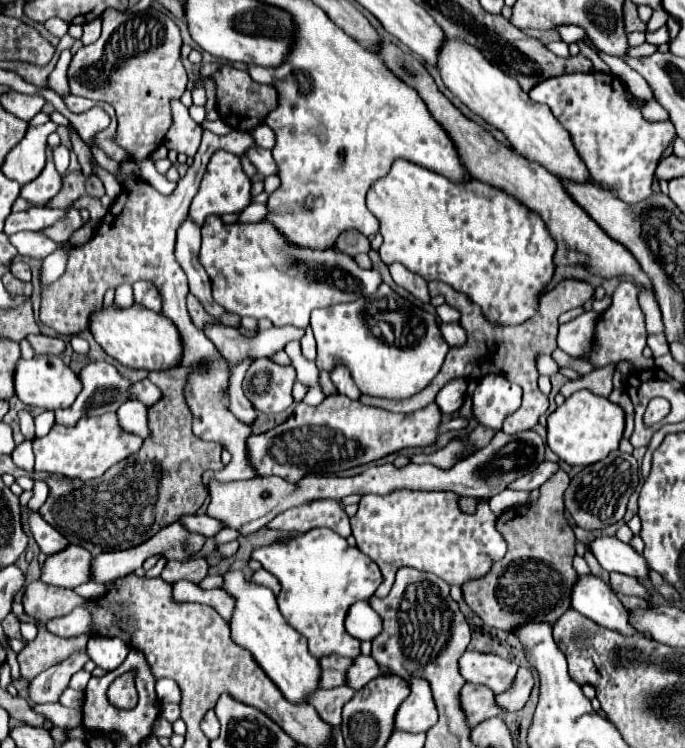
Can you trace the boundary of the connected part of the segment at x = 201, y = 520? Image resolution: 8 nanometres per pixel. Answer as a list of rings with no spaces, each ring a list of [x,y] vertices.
[[[203,514],[203,516],[183,516],[181,520],[179,520],[189,532],[201,532],[201,534],[205,534],[205,536],[217,536],[217,532],[219,530],[223,530],[225,528],[225,524],[221,524],[219,520],[213,520],[211,516],[207,516],[207,514]]]

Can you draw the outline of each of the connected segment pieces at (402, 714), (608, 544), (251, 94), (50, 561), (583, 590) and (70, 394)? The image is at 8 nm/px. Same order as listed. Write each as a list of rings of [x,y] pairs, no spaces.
[[[409,678],[407,684],[411,694],[403,700],[395,716],[395,728],[405,732],[427,732],[437,722],[437,710],[429,682],[425,678]]]
[[[601,536],[589,542],[589,550],[597,558],[597,562],[607,572],[619,572],[633,576],[637,580],[647,580],[647,562],[641,554],[637,554],[629,544],[613,538],[613,536]]]
[[[233,66],[219,68],[213,76],[215,88],[217,88],[217,112],[223,122],[227,122],[231,128],[241,132],[251,132],[259,124],[265,122],[265,116],[277,108],[277,90],[271,84],[257,84],[251,80],[247,70],[237,70]]]
[[[67,546],[63,552],[47,556],[41,570],[41,580],[53,586],[75,588],[79,584],[91,582],[93,554],[81,546]]]
[[[593,574],[577,576],[571,592],[571,602],[573,610],[581,612],[589,620],[605,628],[619,630],[625,636],[637,634],[637,630],[629,624],[629,610],[621,606],[615,592],[599,576]]]
[[[35,356],[31,360],[19,360],[13,372],[13,388],[15,396],[29,408],[57,410],[69,408],[75,396],[81,392],[81,380],[71,372],[67,364],[61,362],[59,356]]]

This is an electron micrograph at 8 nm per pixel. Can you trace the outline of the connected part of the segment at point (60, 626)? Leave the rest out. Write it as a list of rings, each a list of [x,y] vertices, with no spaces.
[[[81,604],[77,608],[71,610],[71,614],[67,616],[59,616],[47,622],[49,632],[63,636],[63,638],[71,638],[71,636],[81,636],[81,634],[91,634],[91,612],[87,608],[87,604]]]

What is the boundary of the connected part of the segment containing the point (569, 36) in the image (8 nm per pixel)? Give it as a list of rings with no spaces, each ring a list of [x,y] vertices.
[[[561,26],[561,28],[559,28],[559,34],[561,34],[561,38],[563,38],[567,44],[571,44],[571,42],[581,42],[581,40],[587,36],[587,32],[585,32],[581,26]]]

